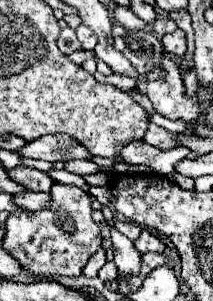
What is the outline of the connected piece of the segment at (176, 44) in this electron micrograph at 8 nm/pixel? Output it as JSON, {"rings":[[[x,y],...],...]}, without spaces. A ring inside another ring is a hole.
{"rings":[[[177,28],[175,32],[171,34],[165,34],[163,36],[163,46],[167,52],[173,52],[173,54],[179,54],[183,56],[185,50],[187,50],[187,40],[185,40],[185,32],[181,28]]]}

